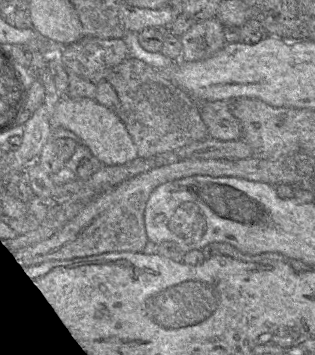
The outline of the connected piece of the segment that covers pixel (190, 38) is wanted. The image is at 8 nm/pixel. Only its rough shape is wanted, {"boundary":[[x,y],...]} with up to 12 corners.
{"boundary":[[217,18],[197,21],[180,37],[180,61],[201,61],[226,45]]}

